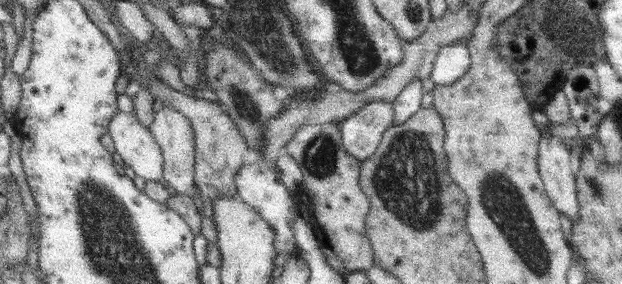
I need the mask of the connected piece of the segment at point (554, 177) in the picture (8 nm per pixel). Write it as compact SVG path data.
M543 134L539 141L537 163L540 179L553 208L575 222L579 202L571 170L570 149L559 138Z

